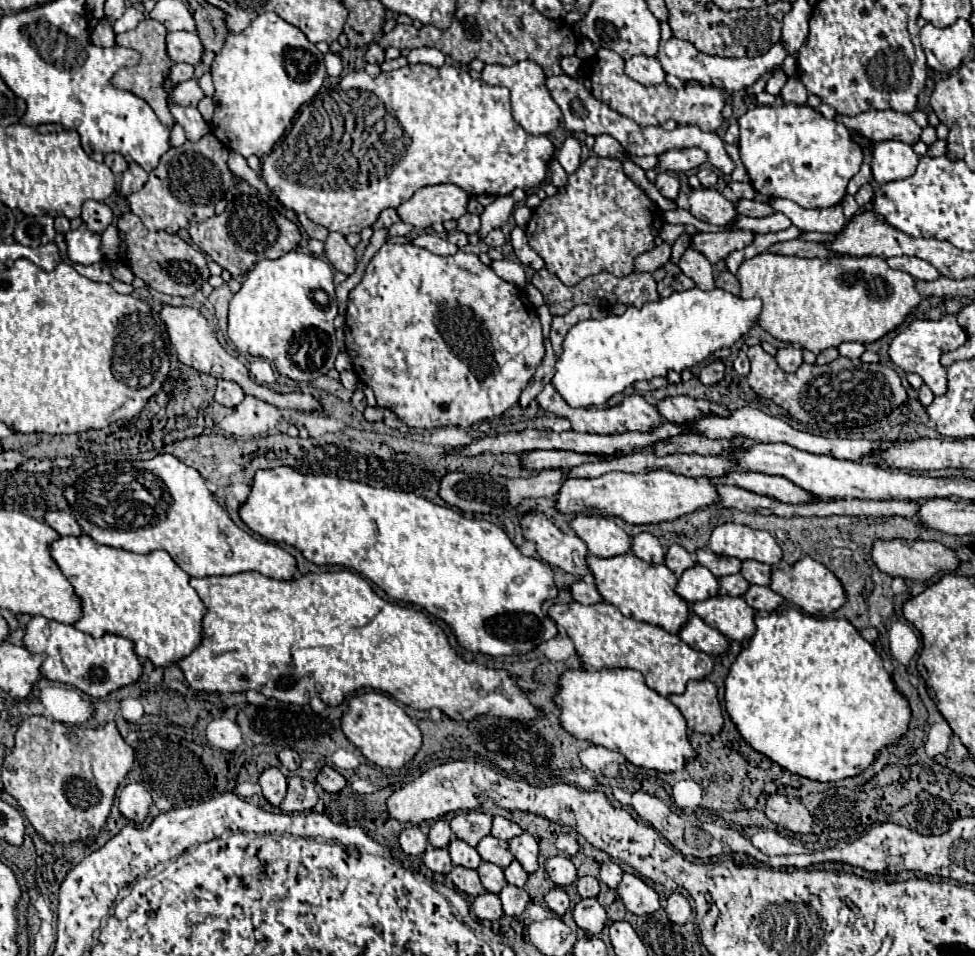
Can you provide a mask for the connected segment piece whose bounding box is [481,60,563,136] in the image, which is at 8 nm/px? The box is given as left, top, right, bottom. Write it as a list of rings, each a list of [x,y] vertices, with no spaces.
[[[517,62],[515,66],[499,66],[499,64],[489,64],[485,66],[485,70],[481,72],[483,82],[487,82],[489,86],[507,86],[511,90],[511,108],[513,108],[513,118],[525,128],[525,132],[529,134],[549,134],[553,132],[559,122],[561,122],[561,110],[555,104],[555,100],[551,98],[547,86],[545,86],[545,72],[537,62]]]

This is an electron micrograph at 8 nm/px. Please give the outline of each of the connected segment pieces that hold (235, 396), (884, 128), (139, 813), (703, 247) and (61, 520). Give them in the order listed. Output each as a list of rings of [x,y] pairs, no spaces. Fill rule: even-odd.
[[[219,380],[217,392],[215,392],[215,402],[233,408],[233,406],[241,404],[243,398],[245,398],[245,394],[243,394],[243,390],[241,390],[239,384],[235,384],[231,380]]]
[[[867,110],[853,118],[837,116],[835,120],[875,142],[899,140],[905,144],[915,144],[921,140],[921,126],[909,114],[901,114],[895,110]]]
[[[131,782],[119,790],[117,802],[119,802],[119,810],[125,818],[133,820],[135,824],[141,824],[147,818],[147,812],[149,812],[149,806],[153,800],[151,800],[151,794],[143,788],[143,784]]]
[[[729,230],[729,232],[717,232],[717,234],[705,234],[699,232],[693,236],[691,246],[699,250],[703,256],[709,258],[711,264],[721,262],[729,252],[745,248],[749,242],[753,242],[751,230]]]
[[[49,510],[49,512],[45,512],[45,522],[53,530],[57,530],[61,536],[65,536],[65,534],[67,536],[81,536],[83,534],[69,510]]]

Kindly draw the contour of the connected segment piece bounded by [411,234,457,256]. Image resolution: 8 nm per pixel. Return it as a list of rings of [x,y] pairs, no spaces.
[[[421,234],[421,236],[415,236],[411,242],[415,246],[421,246],[421,248],[433,252],[433,254],[439,254],[439,256],[449,256],[449,254],[453,254],[457,250],[455,246],[451,246],[449,240],[443,240],[439,236],[435,236],[435,234]]]

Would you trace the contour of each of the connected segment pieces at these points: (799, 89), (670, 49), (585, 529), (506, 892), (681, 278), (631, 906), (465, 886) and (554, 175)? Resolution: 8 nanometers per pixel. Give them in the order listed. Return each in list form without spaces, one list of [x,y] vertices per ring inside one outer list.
[[[791,76],[787,80],[787,84],[783,86],[781,94],[779,94],[785,102],[793,102],[793,104],[807,104],[807,90],[805,84],[801,82],[801,78]]]
[[[679,38],[661,40],[659,54],[657,54],[657,60],[661,62],[661,66],[667,74],[673,74],[685,82],[711,84],[711,86],[717,86],[725,92],[739,92],[739,90],[745,90],[747,86],[753,86],[767,72],[779,70],[785,58],[787,58],[787,48],[783,42],[777,42],[769,52],[765,52],[757,58],[721,58],[721,56],[703,54],[703,52],[695,50],[695,46],[691,42],[685,42]]]
[[[579,514],[569,522],[569,526],[595,556],[611,558],[617,554],[625,554],[631,548],[631,538],[615,524],[613,518]]]
[[[507,884],[507,886],[501,890],[499,898],[501,898],[501,904],[503,904],[503,912],[505,912],[507,916],[521,916],[523,910],[525,910],[525,906],[529,904],[529,894],[527,894],[527,890],[525,890],[525,888],[511,886],[511,884]]]
[[[671,260],[663,268],[665,268],[665,278],[657,284],[657,292],[661,298],[675,294],[675,292],[685,292],[685,290],[695,288],[695,282],[691,278],[687,278],[681,272],[681,268],[677,264],[673,264]]]
[[[623,874],[617,894],[625,902],[627,910],[631,910],[637,916],[651,914],[651,912],[659,910],[659,906],[661,906],[659,894],[653,890],[653,886],[649,886],[645,880],[641,880],[635,874]]]
[[[455,866],[451,870],[451,880],[453,880],[453,884],[461,892],[465,892],[469,896],[477,896],[477,894],[483,894],[485,892],[485,888],[483,888],[483,884],[479,880],[477,870],[469,870],[469,868],[463,868],[463,866]]]
[[[551,160],[549,168],[551,168],[551,180],[553,180],[553,184],[555,184],[557,188],[563,188],[563,186],[567,184],[567,174],[565,174],[565,170],[561,168],[561,164],[559,164],[557,160]]]

